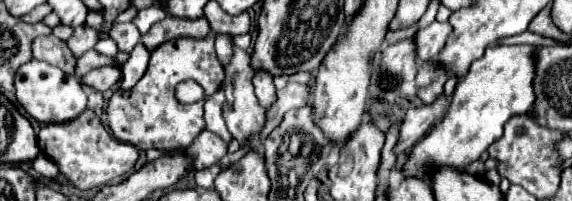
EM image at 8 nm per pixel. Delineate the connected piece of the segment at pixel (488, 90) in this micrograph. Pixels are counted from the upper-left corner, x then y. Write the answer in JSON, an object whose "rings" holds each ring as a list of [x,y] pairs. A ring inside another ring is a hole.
{"rings":[[[488,46],[484,58],[472,62],[468,74],[458,82],[444,120],[414,146],[404,166],[404,176],[426,178],[426,166],[430,164],[464,170],[466,164],[478,160],[480,154],[500,138],[504,124],[514,114],[530,112],[536,100],[532,88],[536,76],[536,50],[540,50],[540,46]],[[418,162],[422,162],[420,170],[416,168]]]}

